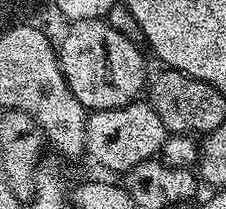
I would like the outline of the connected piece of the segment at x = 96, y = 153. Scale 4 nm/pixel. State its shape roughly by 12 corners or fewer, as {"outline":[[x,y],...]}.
{"outline":[[148,102],[89,112],[85,151],[124,174],[166,135]]}

